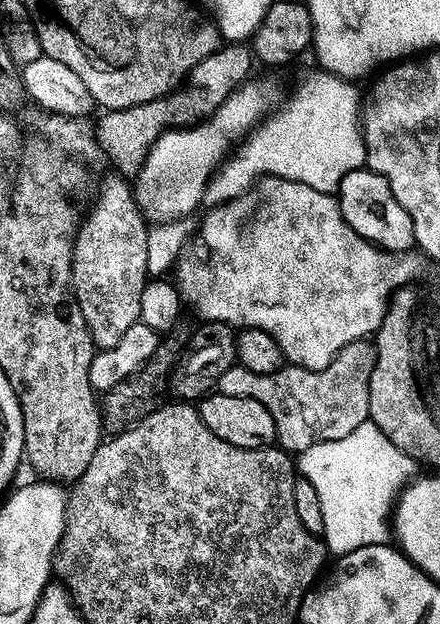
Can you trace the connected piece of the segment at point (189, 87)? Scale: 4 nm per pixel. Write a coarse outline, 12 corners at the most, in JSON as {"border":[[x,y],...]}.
{"border":[[249,45],[200,60],[171,94],[107,110],[96,142],[137,175],[167,130],[211,118],[251,77]]}

